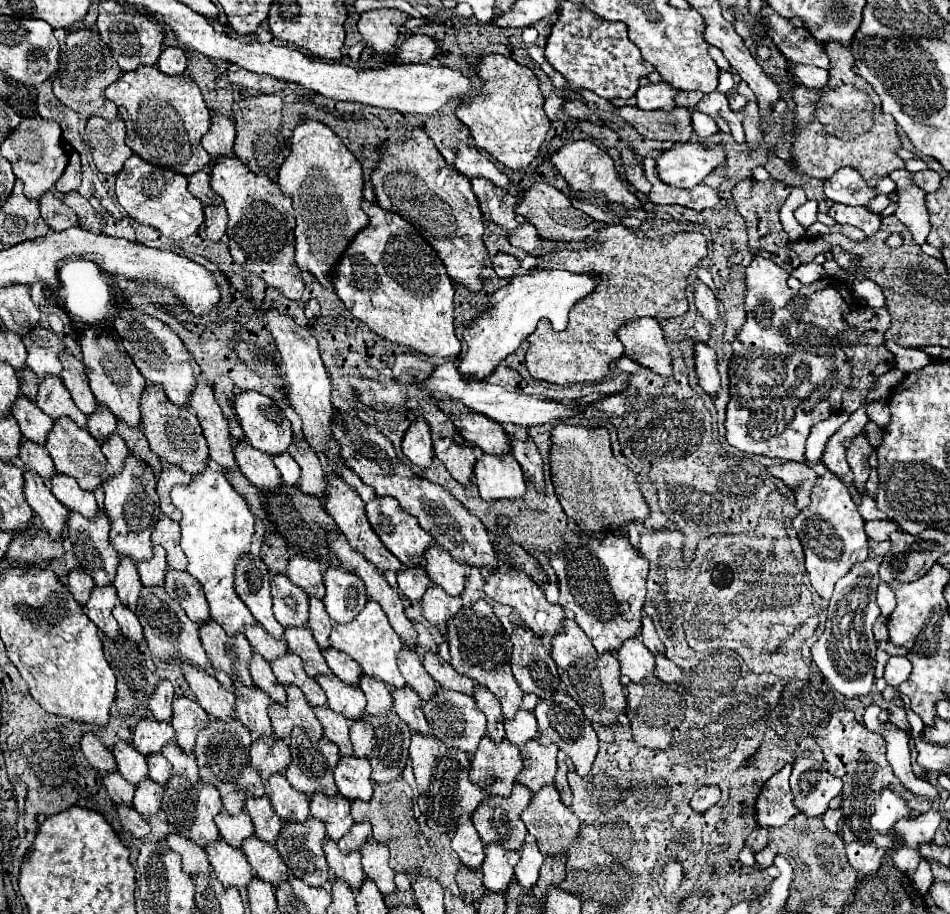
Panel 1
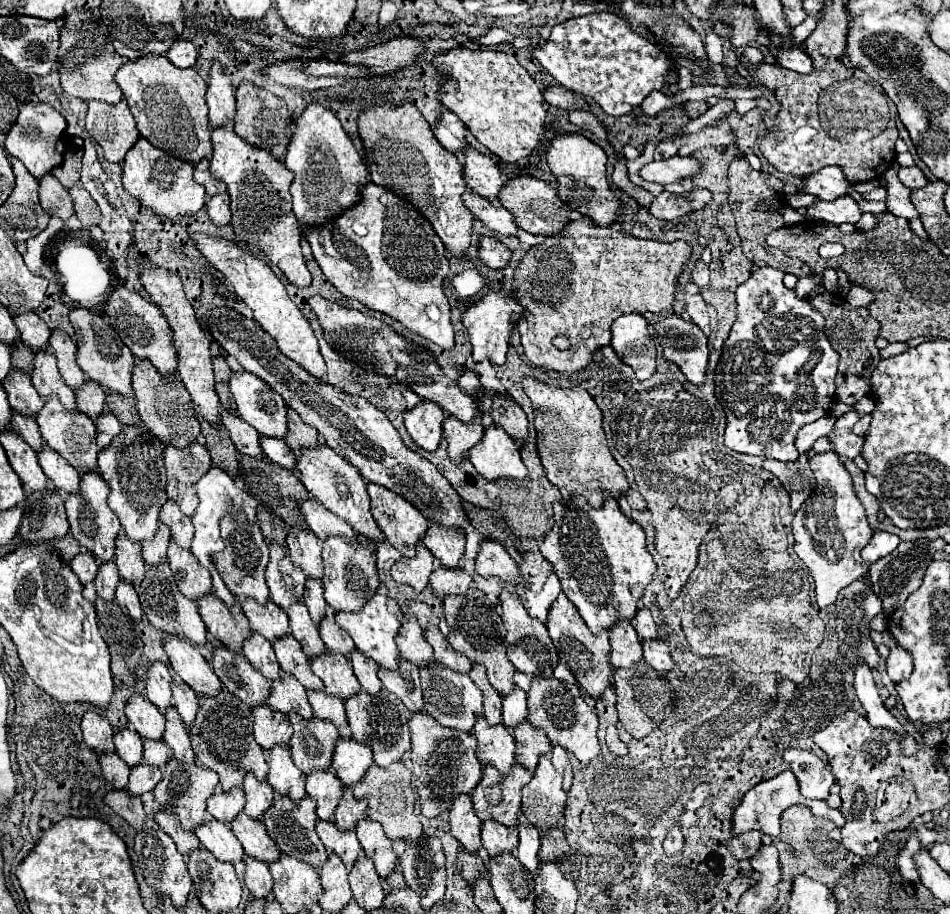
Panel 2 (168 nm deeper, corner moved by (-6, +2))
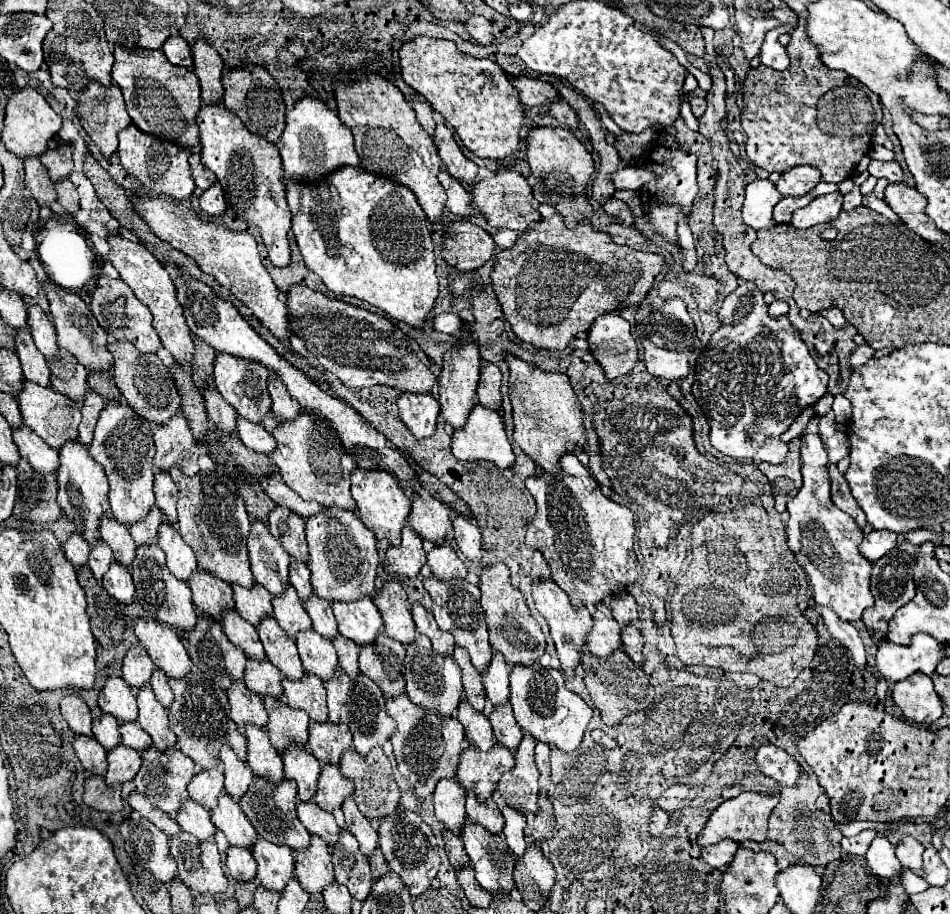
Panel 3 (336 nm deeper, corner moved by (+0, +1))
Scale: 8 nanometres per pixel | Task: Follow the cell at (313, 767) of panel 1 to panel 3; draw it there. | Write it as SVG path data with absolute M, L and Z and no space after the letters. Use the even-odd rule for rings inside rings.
M264 697L264 707L268 711L268 735L270 743L284 753L290 745L308 745L310 717L300 709L290 709L288 705L276 701L276 697Z

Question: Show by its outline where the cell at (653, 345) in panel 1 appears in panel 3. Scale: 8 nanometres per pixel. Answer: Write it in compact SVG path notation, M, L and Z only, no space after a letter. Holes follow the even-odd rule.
M616 313L594 321L588 331L588 345L608 379L628 375L638 363L638 345L632 339L630 323Z

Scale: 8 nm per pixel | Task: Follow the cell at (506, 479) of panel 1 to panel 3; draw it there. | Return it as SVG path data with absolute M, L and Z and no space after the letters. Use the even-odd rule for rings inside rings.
M482 405L472 409L472 417L464 429L454 431L452 453L460 461L490 461L498 469L510 469L516 459L502 417Z

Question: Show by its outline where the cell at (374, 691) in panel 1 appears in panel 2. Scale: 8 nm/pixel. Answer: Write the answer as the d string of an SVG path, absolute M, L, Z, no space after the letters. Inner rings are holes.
M354 650L350 654L350 660L352 660L352 670L354 670L354 676L358 678L360 686L368 692L368 694L378 694L382 684L380 684L380 678L378 678L378 664L366 656L362 656L362 652Z

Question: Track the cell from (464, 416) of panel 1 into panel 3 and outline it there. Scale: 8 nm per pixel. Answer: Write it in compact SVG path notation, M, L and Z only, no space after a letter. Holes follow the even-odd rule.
M294 285L290 289L288 307L292 333L306 341L308 351L314 353L324 369L334 373L346 387L362 389L388 385L402 393L436 395L438 375L430 371L430 359L422 347L412 337L404 335L390 319L330 299L304 285Z

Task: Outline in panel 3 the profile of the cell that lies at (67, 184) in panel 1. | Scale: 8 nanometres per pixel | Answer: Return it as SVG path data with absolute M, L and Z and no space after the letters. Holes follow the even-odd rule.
M52 139L48 143L48 153L40 157L44 167L50 173L50 179L56 183L60 179L66 179L72 173L74 161L72 161L72 145L68 145L62 139Z

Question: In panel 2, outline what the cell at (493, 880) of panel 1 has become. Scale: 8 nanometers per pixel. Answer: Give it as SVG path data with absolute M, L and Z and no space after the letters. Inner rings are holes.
M496 820L482 822L482 846L488 850L490 856L496 856L504 850L514 850L518 846L518 830L496 824Z

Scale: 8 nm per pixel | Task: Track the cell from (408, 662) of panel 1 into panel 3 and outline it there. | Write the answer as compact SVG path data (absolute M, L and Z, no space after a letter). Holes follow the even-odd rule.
M388 581L378 595L374 595L376 607L384 617L384 635L408 645L416 639L416 625L406 601L406 591L398 581Z

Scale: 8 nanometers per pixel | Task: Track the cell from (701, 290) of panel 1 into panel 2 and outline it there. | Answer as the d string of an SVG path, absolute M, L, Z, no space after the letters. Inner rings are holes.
M698 260L698 262L696 262L696 270L692 270L692 280L694 280L700 288L708 288L708 276L710 276L708 266L706 266L702 260Z

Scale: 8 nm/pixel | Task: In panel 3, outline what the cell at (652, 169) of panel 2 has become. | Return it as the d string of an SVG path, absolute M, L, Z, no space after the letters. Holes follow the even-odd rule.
M624 167L624 169L618 169L614 175L612 175L612 181L616 185L616 189L632 189L632 191L638 191L642 185L646 185L648 181L656 179L658 175L646 167Z

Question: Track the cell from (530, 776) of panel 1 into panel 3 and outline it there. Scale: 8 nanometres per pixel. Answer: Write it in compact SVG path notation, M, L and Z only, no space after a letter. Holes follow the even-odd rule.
M504 705L500 709L494 709L488 719L492 723L494 737L498 739L498 743L510 751L516 751L516 747L520 747L522 741L522 727L516 723L512 715L512 707Z

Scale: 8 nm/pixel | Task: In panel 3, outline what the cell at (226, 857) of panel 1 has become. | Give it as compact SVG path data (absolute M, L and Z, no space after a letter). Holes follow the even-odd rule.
M190 799L184 803L184 809L180 809L180 813L176 813L176 823L182 827L182 831L192 833L200 841L212 839L218 831L210 821L210 811Z

